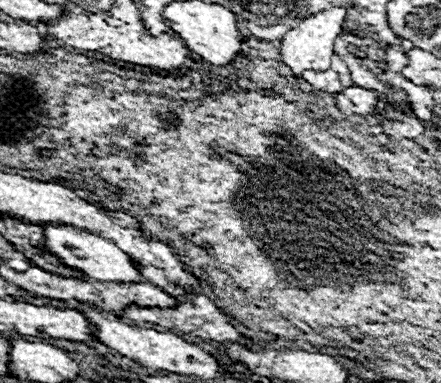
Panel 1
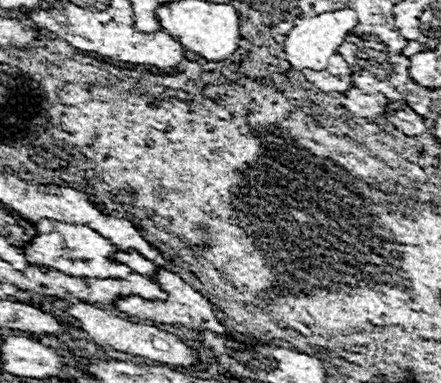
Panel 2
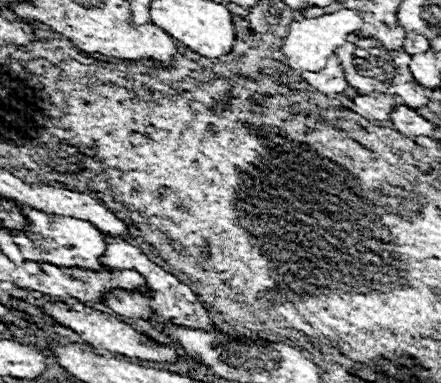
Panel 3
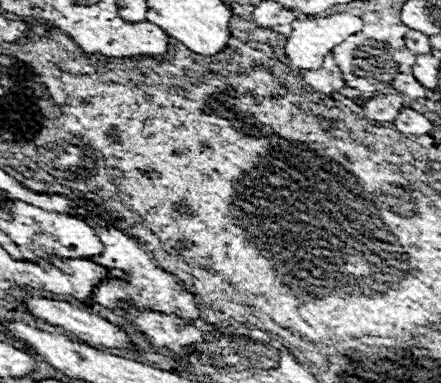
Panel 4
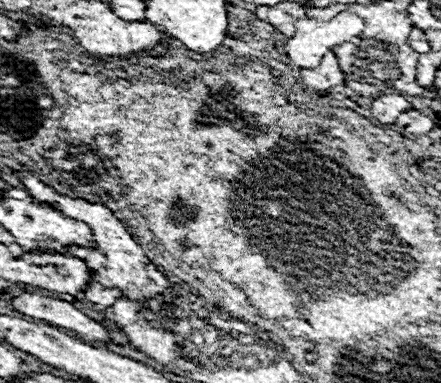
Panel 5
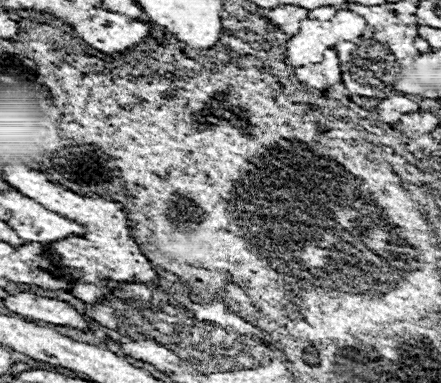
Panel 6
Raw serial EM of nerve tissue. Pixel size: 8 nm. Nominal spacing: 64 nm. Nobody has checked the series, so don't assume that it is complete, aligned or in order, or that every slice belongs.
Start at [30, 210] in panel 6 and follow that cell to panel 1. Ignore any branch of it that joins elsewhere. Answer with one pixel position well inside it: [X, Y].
[96, 258]

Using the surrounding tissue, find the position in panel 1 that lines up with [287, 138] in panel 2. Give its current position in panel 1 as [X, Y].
[293, 140]

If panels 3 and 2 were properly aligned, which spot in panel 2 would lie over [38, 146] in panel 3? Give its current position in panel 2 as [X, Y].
[38, 147]

